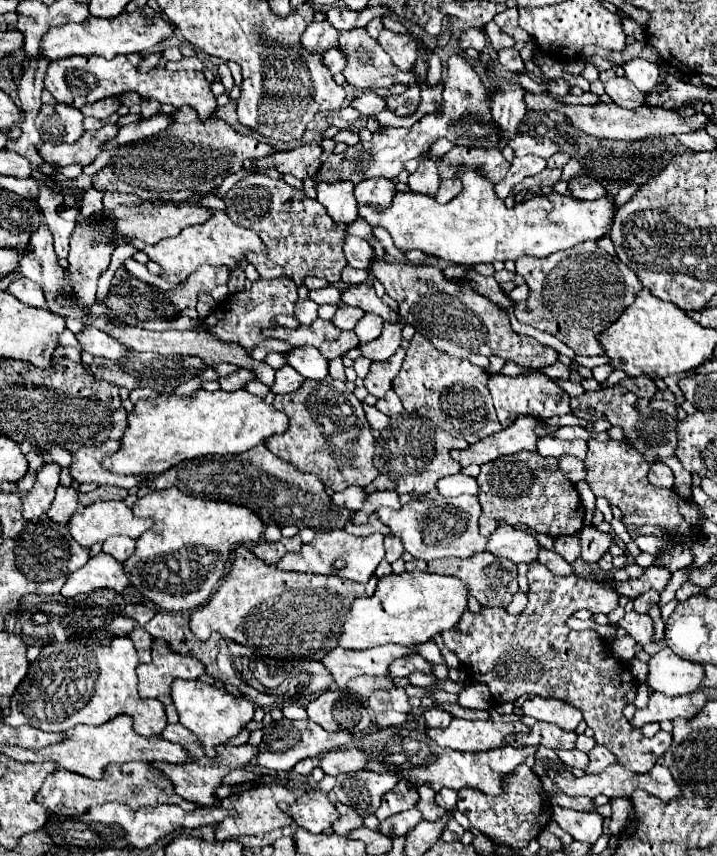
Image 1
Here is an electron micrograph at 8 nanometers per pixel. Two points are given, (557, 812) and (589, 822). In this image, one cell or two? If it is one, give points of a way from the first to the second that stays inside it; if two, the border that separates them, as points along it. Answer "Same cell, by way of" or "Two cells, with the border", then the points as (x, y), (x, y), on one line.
Same cell, by way of (573, 816)

